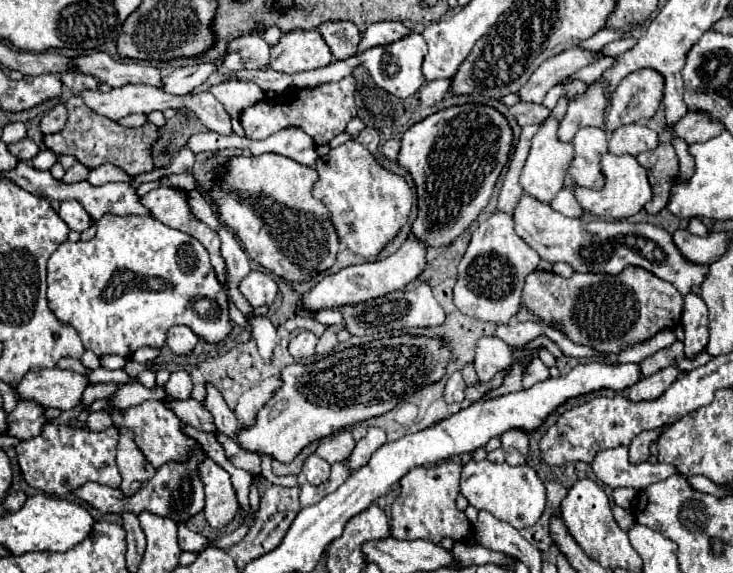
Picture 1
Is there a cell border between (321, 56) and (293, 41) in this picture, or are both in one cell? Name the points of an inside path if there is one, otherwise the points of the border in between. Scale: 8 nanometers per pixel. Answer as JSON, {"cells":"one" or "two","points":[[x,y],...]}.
{"cells":"one","points":[[313,56]]}

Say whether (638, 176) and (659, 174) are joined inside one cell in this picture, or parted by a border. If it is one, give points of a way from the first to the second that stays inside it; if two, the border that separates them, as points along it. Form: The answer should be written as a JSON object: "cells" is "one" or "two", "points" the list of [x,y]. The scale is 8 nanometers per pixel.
{"cells":"two","points":[[636,157],[636,160],[638,160],[638,162],[642,166],[647,167],[649,181],[652,185],[654,193],[653,200],[645,205],[645,211]]}

